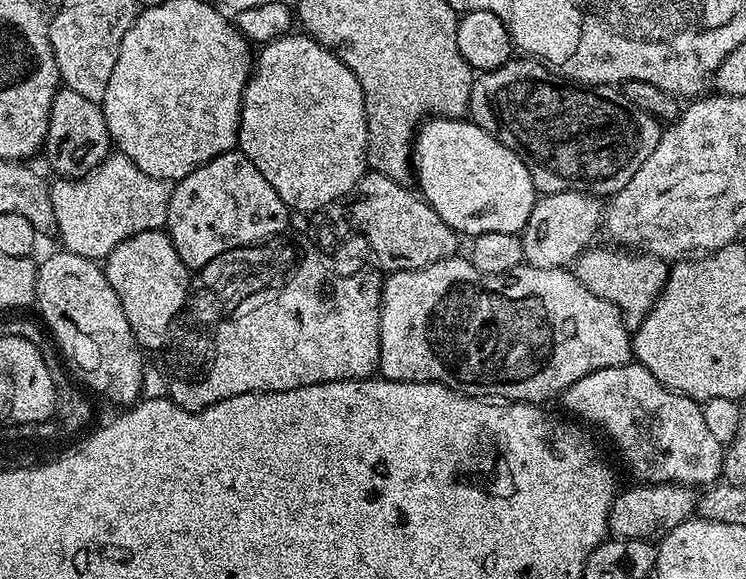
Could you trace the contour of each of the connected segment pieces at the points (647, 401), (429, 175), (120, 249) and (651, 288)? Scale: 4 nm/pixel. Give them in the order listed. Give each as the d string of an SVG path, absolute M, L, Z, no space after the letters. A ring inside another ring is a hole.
M629 362L606 370L594 370L586 374L586 378L578 378L578 382L565 388L562 393L563 400L569 417L585 425L597 424L612 439L612 444L620 451L629 474L634 478L633 481L645 484L667 482L685 486L711 486L721 479L726 448L718 442L718 438L713 438L710 434L710 429L702 419L701 405L658 382L658 378L654 378L654 374L650 374L644 364Z
M429 118L419 125L414 141L414 176L418 184L420 180L419 195L428 201L438 218L442 218L442 222L446 222L446 226L450 226L456 233L468 238L491 232L523 232L530 218L530 210L534 210L538 199L530 170L526 170L522 158L511 148L495 140L489 132L464 118Z
M164 230L134 234L114 246L102 267L110 286L114 286L114 294L118 294L118 302L122 302L122 310L126 310L126 322L130 322L141 349L163 349L176 315L188 300L190 283L190 269L178 258L171 236Z
M592 246L581 252L575 261L574 271L578 282L586 286L590 294L606 298L606 302L618 309L624 325L629 330L634 330L644 321L646 314L660 297L660 292L668 280L669 261L625 250L619 246L596 247Z

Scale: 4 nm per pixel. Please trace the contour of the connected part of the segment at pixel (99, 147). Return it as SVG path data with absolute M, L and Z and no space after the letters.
M61 87L60 91L54 94L54 102L50 106L48 133L44 135L42 149L43 155L48 155L48 164L56 171L55 175L60 178L79 180L80 177L90 174L97 168L110 155L113 148L114 141L106 126L103 107L95 100L82 98L82 94L77 94L74 90Z

